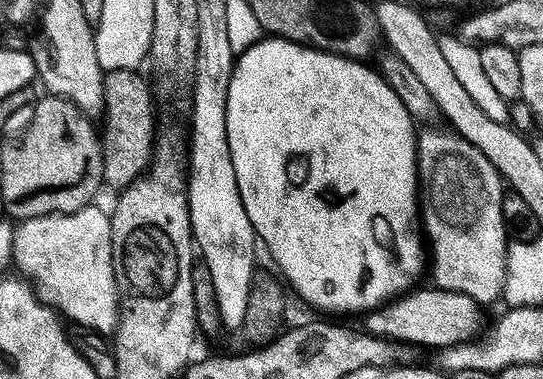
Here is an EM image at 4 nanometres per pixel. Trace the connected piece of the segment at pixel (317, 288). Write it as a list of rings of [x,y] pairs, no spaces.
[[[273,36],[260,38],[244,52],[238,53],[229,82],[227,141],[233,170],[237,170],[237,190],[241,194],[245,214],[249,214],[249,222],[262,247],[263,244],[267,247],[268,254],[283,271],[282,279],[295,287],[296,294],[305,303],[323,312],[366,314],[372,308],[406,293],[416,283],[414,280],[425,272],[425,240],[421,235],[419,218],[419,171],[415,165],[417,124],[378,71],[365,65],[363,60],[350,60],[348,56],[322,52],[320,48],[306,48],[304,44],[294,44],[291,40]]]

